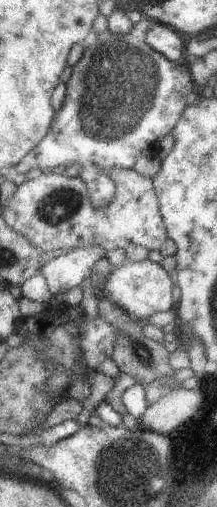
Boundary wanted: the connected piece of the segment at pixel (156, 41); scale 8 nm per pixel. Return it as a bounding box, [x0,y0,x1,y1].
[143,22,184,63]

